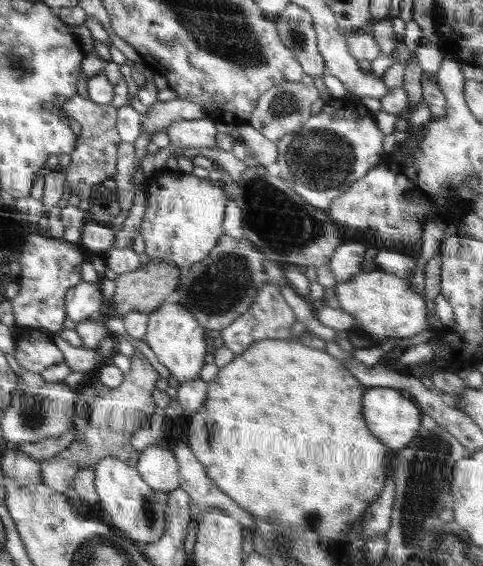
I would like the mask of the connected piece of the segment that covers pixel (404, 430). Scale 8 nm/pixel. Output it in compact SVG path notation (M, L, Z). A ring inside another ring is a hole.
M367 387L363 395L363 417L370 432L389 449L399 451L411 443L422 427L422 413L417 403L405 398L397 388Z

